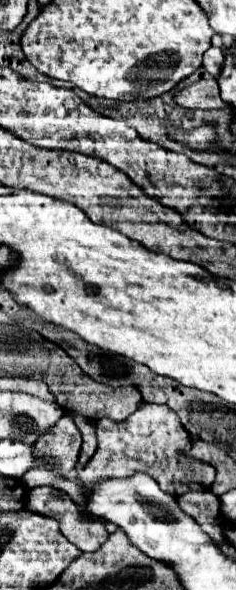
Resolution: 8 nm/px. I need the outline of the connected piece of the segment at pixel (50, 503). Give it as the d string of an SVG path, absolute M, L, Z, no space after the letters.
M34 487L26 493L26 509L60 521L60 531L80 551L96 551L108 539L106 521L82 517L80 507L54 487Z

